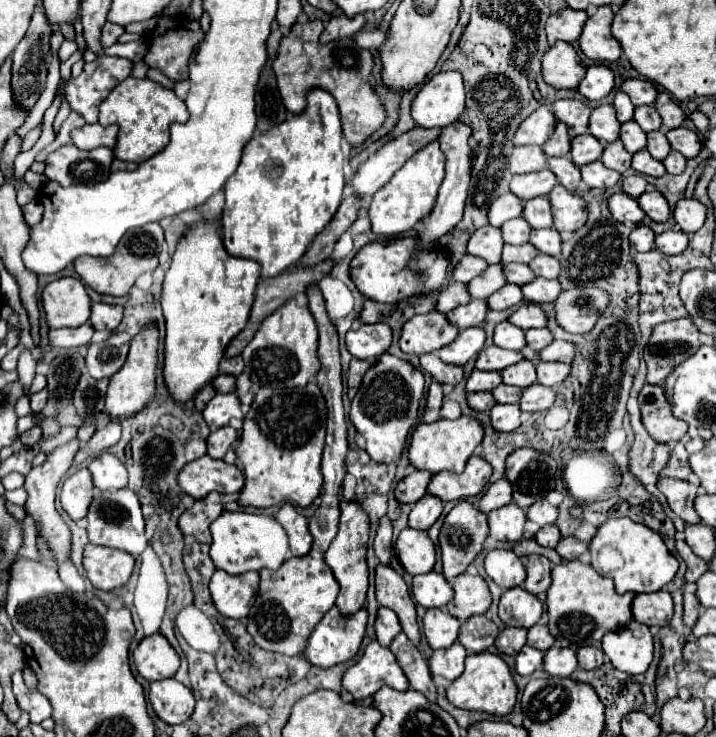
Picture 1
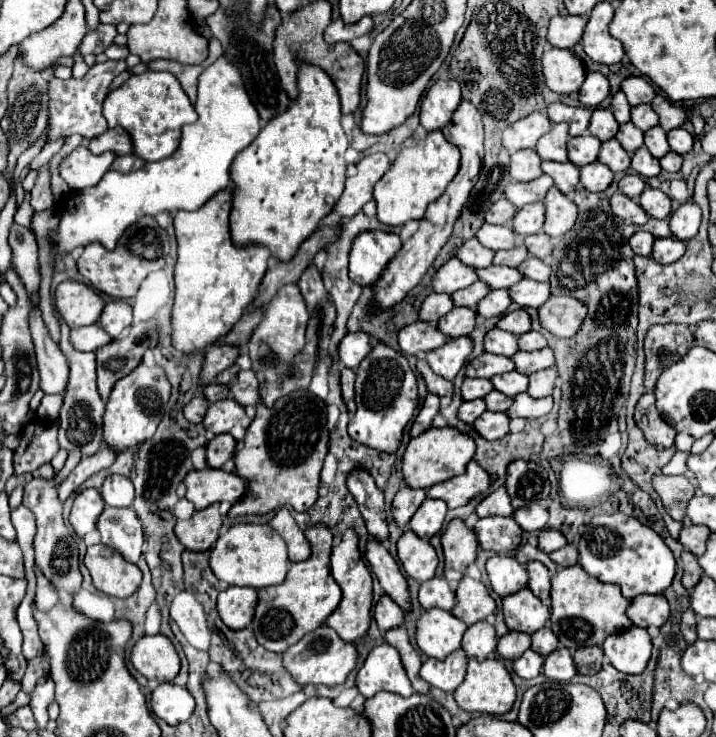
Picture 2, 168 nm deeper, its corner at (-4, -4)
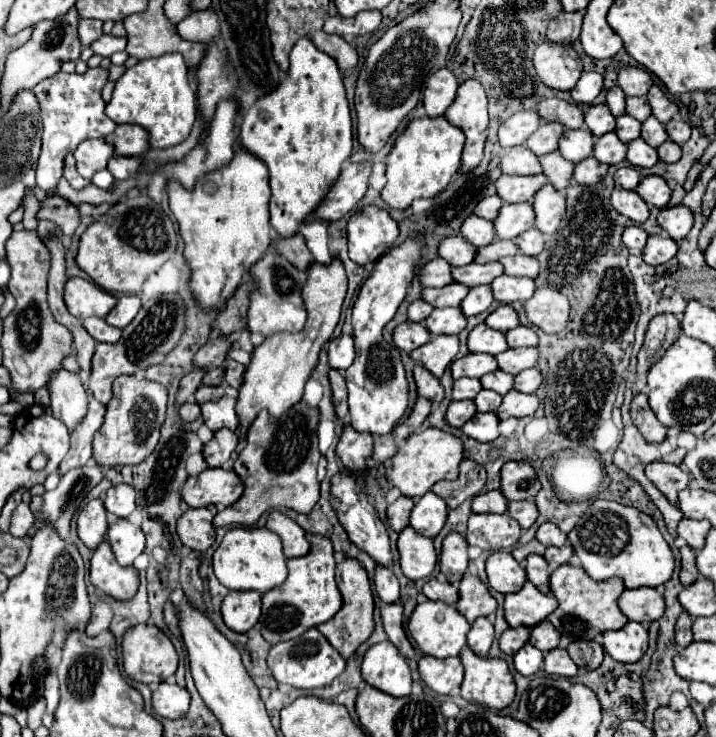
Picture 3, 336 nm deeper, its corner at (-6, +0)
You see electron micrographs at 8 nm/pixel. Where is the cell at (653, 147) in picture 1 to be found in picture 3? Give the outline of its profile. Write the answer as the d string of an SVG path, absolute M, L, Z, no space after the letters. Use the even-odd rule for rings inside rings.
M649 116L649 118L643 122L643 128L641 128L641 138L643 138L649 146L657 148L657 146L661 146L661 144L663 144L669 136L667 136L665 126L663 126L657 118Z

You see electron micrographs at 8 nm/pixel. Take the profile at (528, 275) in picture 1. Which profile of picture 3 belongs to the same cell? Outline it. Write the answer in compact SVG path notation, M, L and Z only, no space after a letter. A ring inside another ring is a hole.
M489 262L489 264L467 264L463 268L453 268L455 282L463 282L465 286L479 286L479 284L489 284L497 276L503 276L505 270L499 262Z

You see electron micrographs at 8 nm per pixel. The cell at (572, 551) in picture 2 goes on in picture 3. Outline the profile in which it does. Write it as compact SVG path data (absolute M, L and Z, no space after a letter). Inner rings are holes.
M565 544L561 548L547 548L543 554L543 558L547 562L557 562L557 564L567 564L571 556L573 556L573 548L569 544Z

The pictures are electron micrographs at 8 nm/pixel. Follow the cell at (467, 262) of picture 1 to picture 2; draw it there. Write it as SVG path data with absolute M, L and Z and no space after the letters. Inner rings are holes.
M451 258L433 274L431 288L433 292L439 292L439 294L453 294L455 290L467 288L473 282L477 282L475 270L461 264L457 258Z

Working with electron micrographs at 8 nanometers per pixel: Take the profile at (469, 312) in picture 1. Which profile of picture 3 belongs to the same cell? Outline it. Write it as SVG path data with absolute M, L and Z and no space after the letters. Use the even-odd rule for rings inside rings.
M459 306L435 308L427 318L425 326L431 334L459 334L467 326L467 316Z

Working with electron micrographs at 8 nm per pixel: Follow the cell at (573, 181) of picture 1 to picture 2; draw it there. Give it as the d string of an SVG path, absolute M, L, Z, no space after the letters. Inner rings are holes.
M541 162L541 170L553 178L563 194L571 194L579 184L579 168L571 162Z

